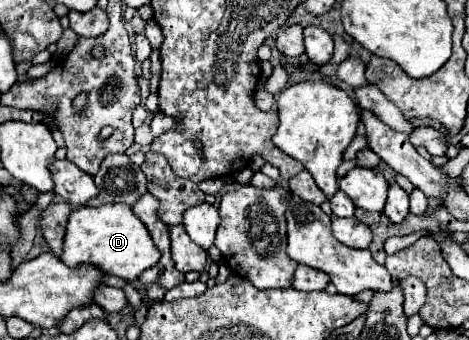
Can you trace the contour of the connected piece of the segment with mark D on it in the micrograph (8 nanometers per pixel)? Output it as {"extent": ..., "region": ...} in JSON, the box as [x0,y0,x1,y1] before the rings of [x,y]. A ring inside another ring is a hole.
{"extent":[60,205,160,281],"region":[[[100,205],[100,207],[80,207],[70,213],[66,235],[64,235],[64,253],[60,259],[68,267],[94,265],[106,275],[116,275],[124,281],[134,281],[142,271],[154,267],[160,259],[160,251],[150,241],[146,227],[130,213],[130,205]]]}

